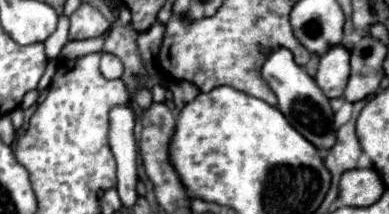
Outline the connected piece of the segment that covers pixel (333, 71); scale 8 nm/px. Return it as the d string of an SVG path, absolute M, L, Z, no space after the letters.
M342 44L330 46L330 50L320 56L316 84L328 98L340 98L350 76L350 50Z

